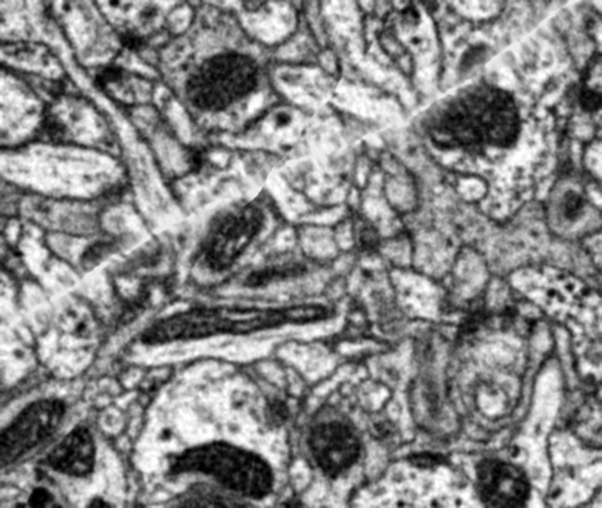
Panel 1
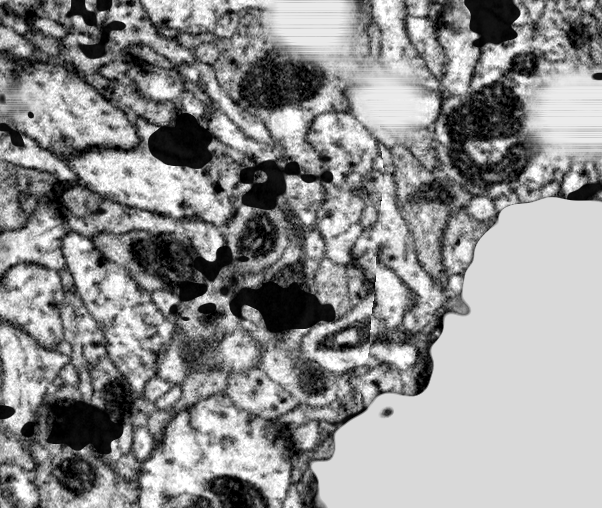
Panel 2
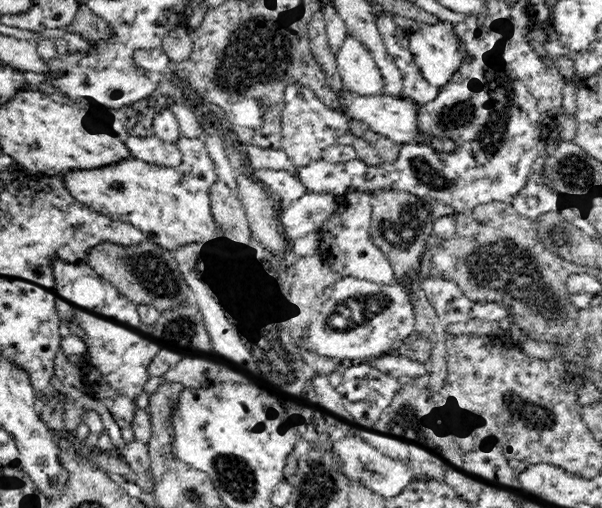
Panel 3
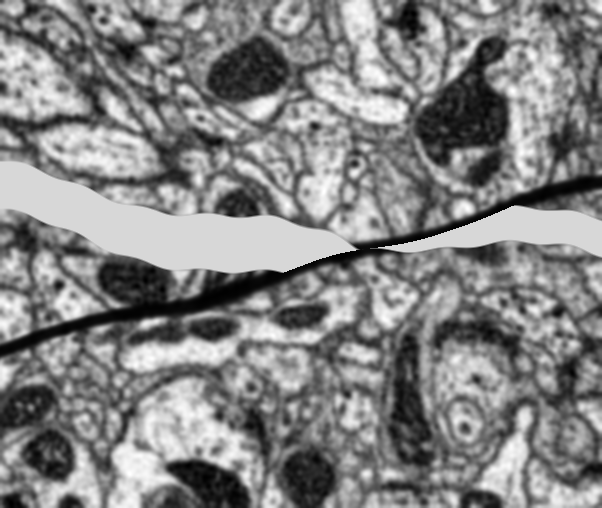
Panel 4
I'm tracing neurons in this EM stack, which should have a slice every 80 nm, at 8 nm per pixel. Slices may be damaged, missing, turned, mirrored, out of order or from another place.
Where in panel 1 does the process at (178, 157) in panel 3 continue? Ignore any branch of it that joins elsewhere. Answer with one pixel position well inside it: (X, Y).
(79, 124)

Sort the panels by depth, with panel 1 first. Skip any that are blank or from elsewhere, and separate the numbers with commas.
1, 4, 2, 3

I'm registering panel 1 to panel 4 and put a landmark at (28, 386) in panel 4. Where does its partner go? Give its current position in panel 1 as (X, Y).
(40, 399)

